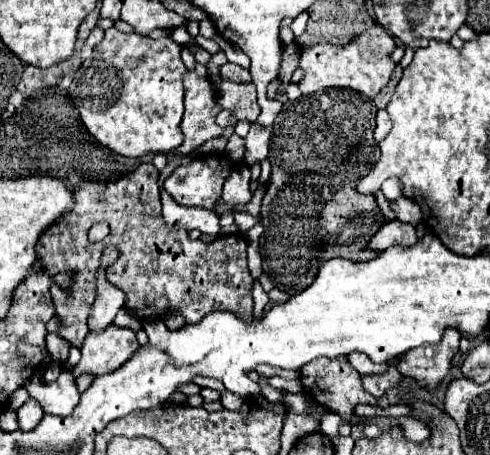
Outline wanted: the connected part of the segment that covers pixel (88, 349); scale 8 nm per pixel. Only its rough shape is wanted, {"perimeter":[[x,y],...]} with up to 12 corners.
{"perimeter":[[131,328],[89,332],[73,376],[109,374],[139,346]]}

